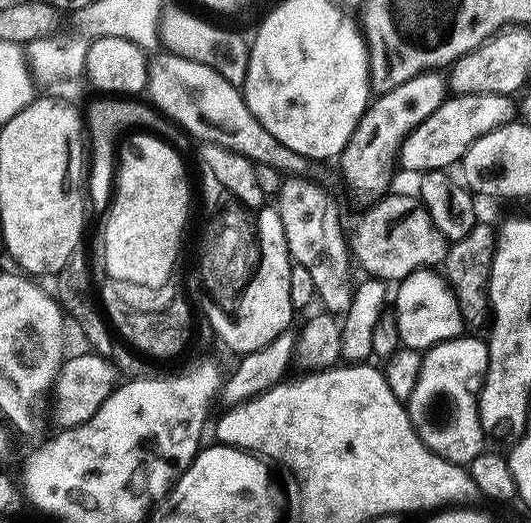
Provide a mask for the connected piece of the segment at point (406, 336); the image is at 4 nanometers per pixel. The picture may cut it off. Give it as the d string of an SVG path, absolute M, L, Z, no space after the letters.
M427 267L412 271L402 281L397 282L398 313L406 317L409 313L422 313L422 321L402 321L398 325L398 333L402 336L403 346L414 351L425 351L432 345L442 341L451 341L454 337L463 336L462 316L464 310L458 304L453 289L445 276L433 268Z

